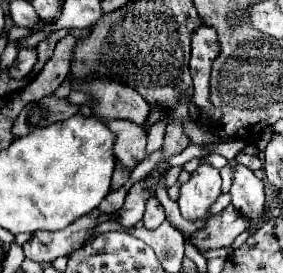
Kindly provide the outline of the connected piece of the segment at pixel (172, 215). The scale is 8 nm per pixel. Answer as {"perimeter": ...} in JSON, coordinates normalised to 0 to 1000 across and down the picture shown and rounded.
{"perimeter":[[[572,637],[565,674],[551,681],[551,711],[558,711],[558,725],[565,725],[565,747],[572,747],[580,769],[587,769],[587,806],[594,806],[615,835],[629,835],[636,850],[657,850],[657,857],[675,861],[721,832],[721,802],[664,810],[643,795],[636,769],[629,769],[629,747],[622,747],[615,733],[601,733],[594,711],[587,711],[587,689],[580,689],[580,637]]]}

